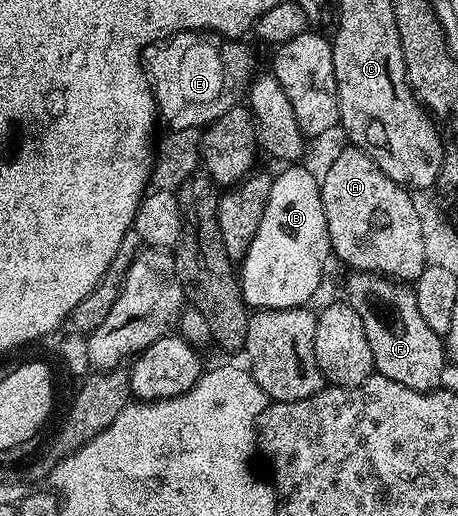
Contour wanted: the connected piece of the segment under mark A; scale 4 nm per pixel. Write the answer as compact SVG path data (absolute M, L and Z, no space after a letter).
M345 147L330 161L326 174L321 174L322 202L324 203L324 219L328 223L328 239L335 258L339 257L351 270L359 273L381 273L384 277L392 277L396 281L412 283L426 270L424 253L423 228L420 218L413 207L411 190L398 185L363 149Z

